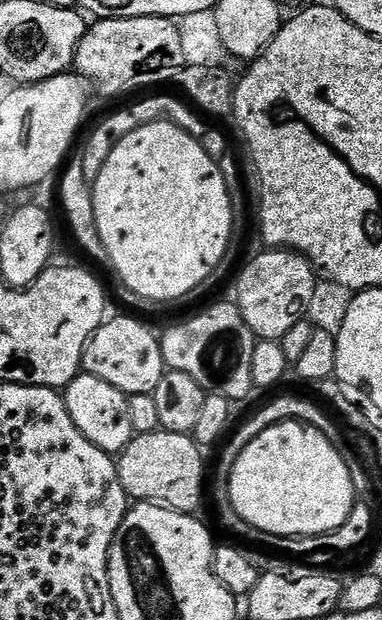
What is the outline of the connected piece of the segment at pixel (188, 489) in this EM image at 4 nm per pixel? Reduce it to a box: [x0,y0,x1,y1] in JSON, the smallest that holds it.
[116,429,206,512]

